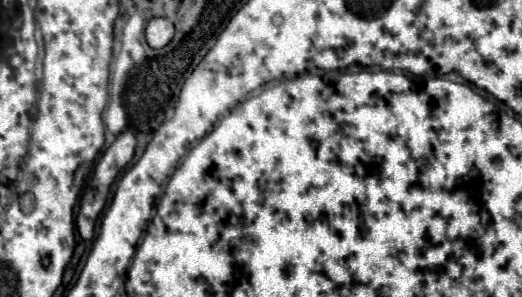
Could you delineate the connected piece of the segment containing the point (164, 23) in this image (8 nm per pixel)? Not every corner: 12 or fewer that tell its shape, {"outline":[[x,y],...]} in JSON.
{"outline":[[152,18],[146,40],[152,48],[164,48],[176,28],[168,18]]}

